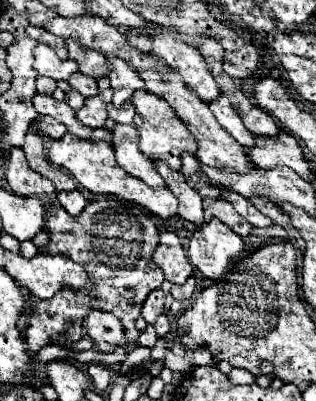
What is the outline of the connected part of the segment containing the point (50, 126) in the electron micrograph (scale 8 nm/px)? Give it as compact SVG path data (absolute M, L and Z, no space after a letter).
M43 117L43 121L37 123L35 127L37 127L43 135L47 135L47 137L51 137L51 139L59 139L59 137L63 137L63 135L67 133L67 127L61 125L59 121L53 121L51 117Z

